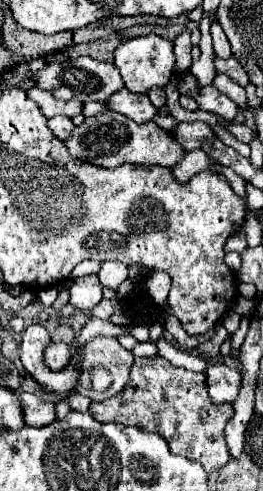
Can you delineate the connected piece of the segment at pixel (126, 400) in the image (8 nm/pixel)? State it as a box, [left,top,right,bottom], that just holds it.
[89,357,233,473]

